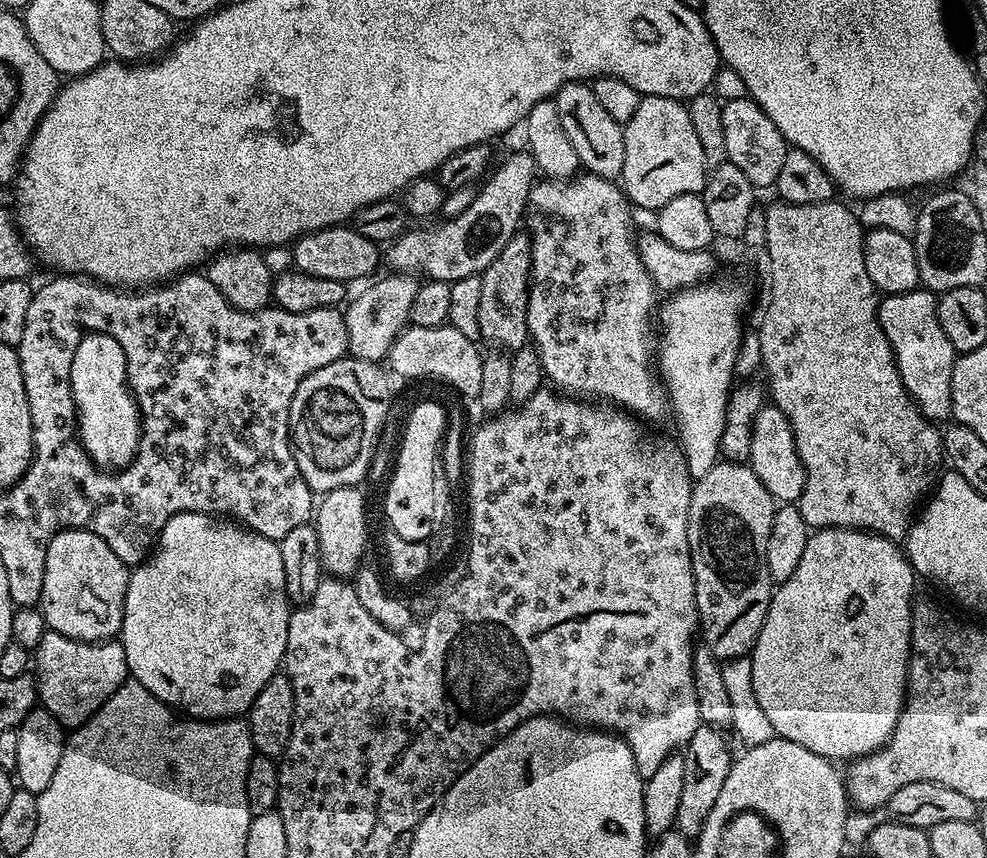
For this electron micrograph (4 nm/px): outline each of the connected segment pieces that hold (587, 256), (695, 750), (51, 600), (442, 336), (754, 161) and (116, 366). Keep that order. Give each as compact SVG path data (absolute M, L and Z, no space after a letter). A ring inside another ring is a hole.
M577 174L565 181L544 178L532 185L528 206L526 232L532 238L532 274L528 285L526 322L531 347L540 356L543 375L547 383L552 383L549 385L553 389L564 394L571 394L576 398L599 398L601 401L611 402L635 414L641 421L660 420L664 415L667 417L670 412L670 401L658 379L657 369L654 367L654 313L658 308L658 299L656 300L658 289L642 262L640 252L636 249L637 237L634 232L632 236L631 216L634 208L625 196L623 187L619 183L591 174Z
M702 726L690 738L683 753L686 762L686 778L682 785L682 799L678 802L678 814L675 827L683 836L695 838L699 836L710 810L714 810L714 802L718 802L718 793L722 790L722 782L726 782L726 774L732 769L734 752L728 749L728 740L719 728Z
M85 528L59 532L48 541L44 559L38 607L44 615L45 625L66 638L87 644L119 637L129 575L129 565L124 564L98 534Z
M448 324L442 326L409 326L400 333L400 337L392 344L392 349L387 354L386 364L393 368L400 376L408 380L416 380L419 376L429 376L432 380L445 380L452 388L457 388L464 396L476 398L481 389L482 366L484 356L479 352L477 341L466 338L462 330L451 327Z
M749 97L723 101L722 134L726 137L727 163L738 166L746 178L750 178L753 188L771 189L782 170L782 162L789 150L789 143L784 135L770 122L770 118Z
M85 333L71 359L70 376L76 404L77 435L88 456L108 470L127 467L140 445L140 411L128 388L128 363L122 346L110 335Z

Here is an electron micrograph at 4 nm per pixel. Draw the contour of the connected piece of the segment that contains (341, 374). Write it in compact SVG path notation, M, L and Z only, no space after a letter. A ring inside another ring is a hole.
M335 360L330 366L322 366L314 370L314 374L302 378L298 390L294 390L288 419L292 457L296 471L302 474L313 493L359 485L367 474L376 452L380 427L392 404L392 388L384 377L385 369L380 367L371 360Z

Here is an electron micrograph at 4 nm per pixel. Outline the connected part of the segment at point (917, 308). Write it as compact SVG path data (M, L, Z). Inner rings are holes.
M927 290L885 295L878 304L878 318L892 347L898 374L913 404L927 420L947 421L952 414L952 371L958 355L942 331L936 309L937 293Z

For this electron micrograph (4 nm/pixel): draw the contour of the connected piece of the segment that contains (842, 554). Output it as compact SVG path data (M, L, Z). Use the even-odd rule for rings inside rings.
M822 528L813 531L806 542L806 551L794 574L786 578L772 594L766 618L762 622L762 630L756 639L754 649L754 667L756 681L754 694L758 694L758 706L770 718L773 733L779 739L798 742L798 746L806 746L806 750L814 750L814 754L825 756L833 762L859 760L861 756L869 756L892 738L900 713L904 711L904 697L908 691L908 659L912 656L912 591L916 588L918 577L908 563L907 555L901 545L885 536L877 536L870 532L861 532L859 528Z

